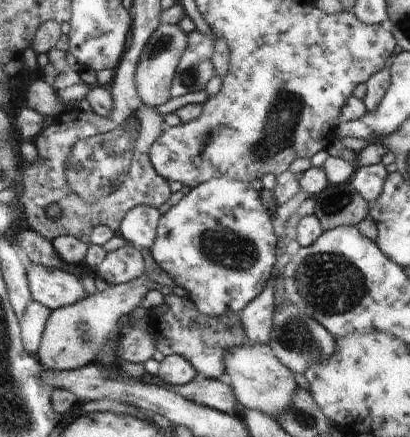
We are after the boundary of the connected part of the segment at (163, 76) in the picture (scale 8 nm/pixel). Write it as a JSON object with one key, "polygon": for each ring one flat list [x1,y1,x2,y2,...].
{"polygon":[[163,23,158,27,146,45,136,77,138,93,143,103,157,108,172,99,170,95,171,79,174,79,178,72,179,62,187,50,187,45,188,35,178,24]]}

